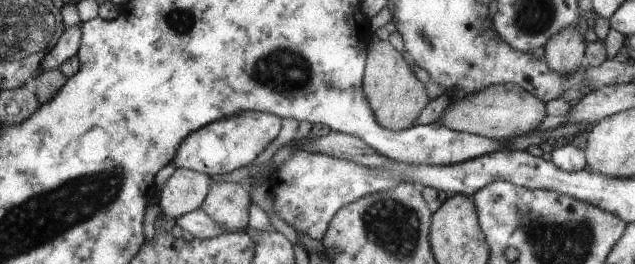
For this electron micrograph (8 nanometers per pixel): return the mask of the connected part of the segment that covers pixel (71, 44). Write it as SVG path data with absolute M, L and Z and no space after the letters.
M81 25L69 27L64 32L64 36L59 42L47 51L44 59L41 61L41 71L59 69L65 61L72 59L79 52L80 42L83 38L83 30Z

